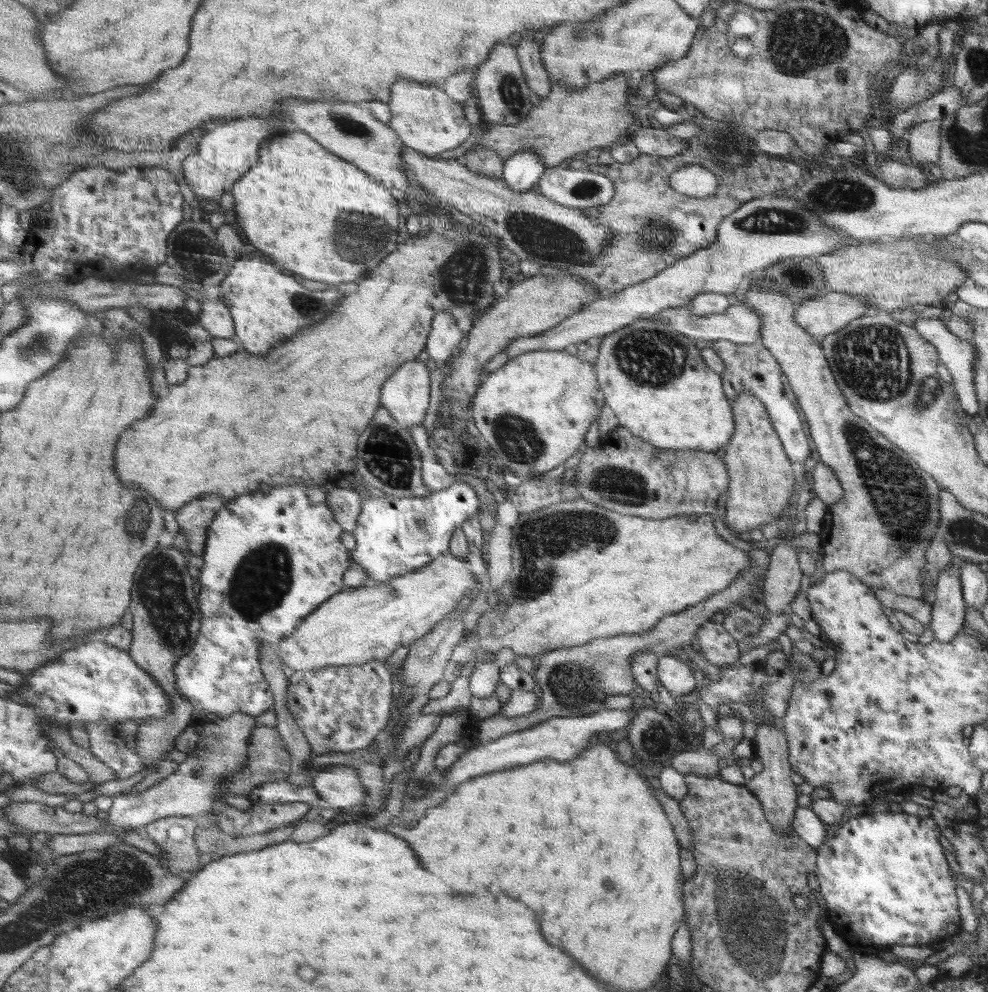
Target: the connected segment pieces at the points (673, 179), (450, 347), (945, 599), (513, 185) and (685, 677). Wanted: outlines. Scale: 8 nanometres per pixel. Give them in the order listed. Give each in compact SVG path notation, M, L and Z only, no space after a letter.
M686 164L669 176L669 188L685 196L708 198L717 194L718 178L702 165Z
M446 311L437 312L427 338L427 352L437 365L445 362L464 340L466 333Z
M954 563L939 572L935 584L936 600L933 603L931 621L934 644L950 643L963 628L967 606L963 600L961 566Z
M525 148L503 163L503 179L514 192L526 192L546 169L537 152Z
M681 655L666 656L657 664L659 682L673 696L689 694L696 689L696 679Z

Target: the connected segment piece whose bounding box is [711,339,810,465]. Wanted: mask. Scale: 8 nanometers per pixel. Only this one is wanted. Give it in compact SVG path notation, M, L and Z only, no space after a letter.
M761 339L753 343L735 343L731 340L711 342L716 354L725 364L723 381L731 404L741 392L751 392L766 407L770 422L784 444L784 452L795 465L800 465L809 458L810 446L808 438L802 431L802 420L796 409L796 401L789 392L783 371L775 356L761 343Z

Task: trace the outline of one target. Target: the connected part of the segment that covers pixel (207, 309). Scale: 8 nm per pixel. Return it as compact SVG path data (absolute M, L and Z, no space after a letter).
M203 295L199 299L202 304L199 321L215 336L222 338L236 338L235 317L231 308L221 298L206 299Z

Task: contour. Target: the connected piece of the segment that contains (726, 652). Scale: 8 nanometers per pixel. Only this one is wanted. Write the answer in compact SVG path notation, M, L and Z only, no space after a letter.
M707 622L695 633L702 652L708 662L721 666L733 664L742 654L738 650L738 642L728 631L717 623Z

